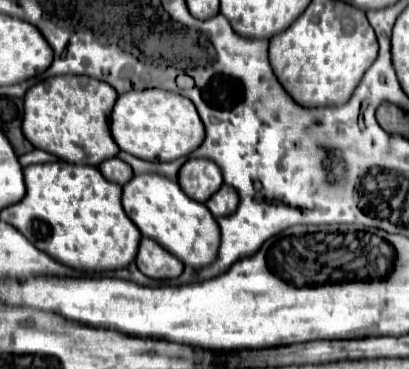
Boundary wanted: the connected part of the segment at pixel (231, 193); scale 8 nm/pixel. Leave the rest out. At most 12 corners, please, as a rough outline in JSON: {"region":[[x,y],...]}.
{"region":[[225,184],[205,202],[215,218],[233,214],[237,192]]}

